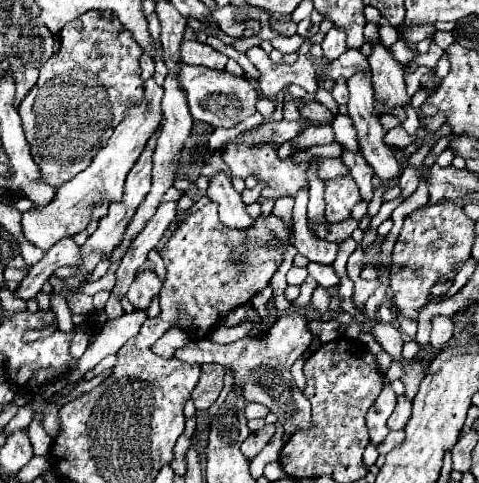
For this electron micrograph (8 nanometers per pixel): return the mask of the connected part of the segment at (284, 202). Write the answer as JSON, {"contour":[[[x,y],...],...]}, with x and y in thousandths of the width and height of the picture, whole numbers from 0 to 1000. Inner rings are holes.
{"contour":[[[587,408],[574,416],[574,424],[570,431],[570,441],[578,445],[578,449],[587,449],[599,462],[599,466],[612,466],[612,427],[614,427],[614,410],[610,408]]]}

